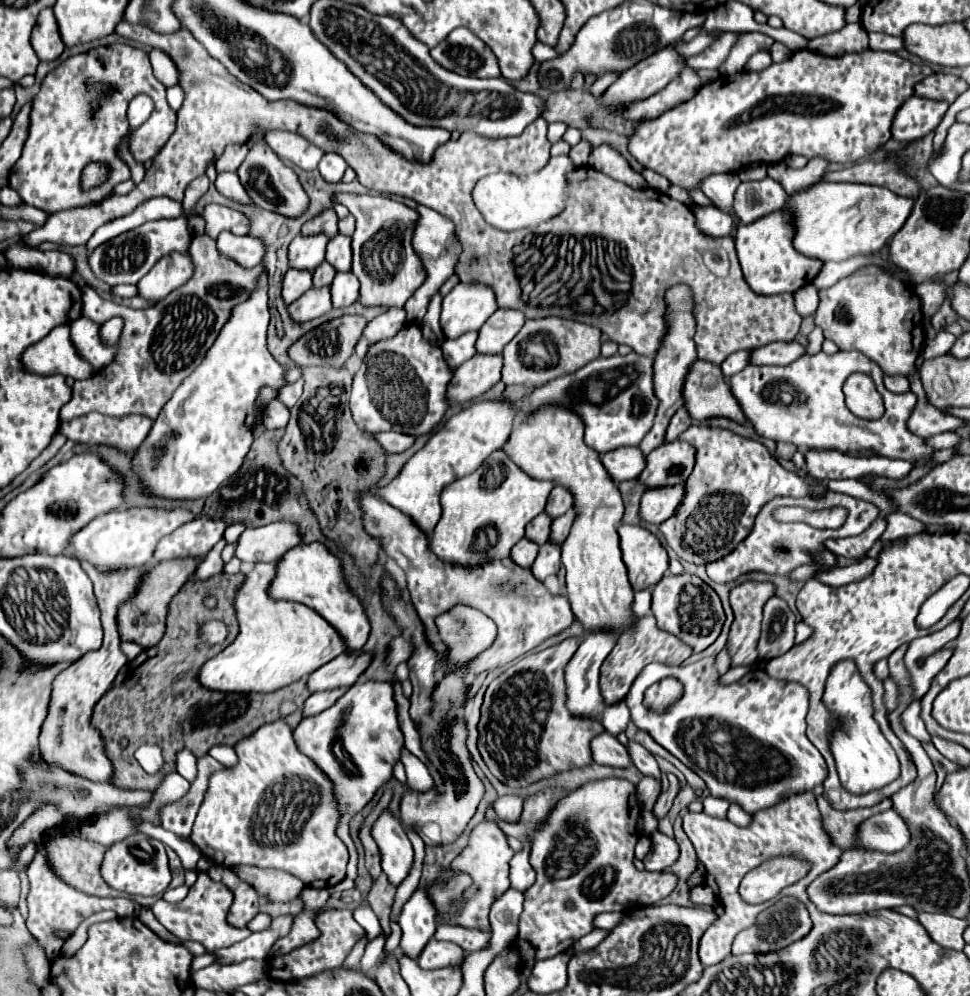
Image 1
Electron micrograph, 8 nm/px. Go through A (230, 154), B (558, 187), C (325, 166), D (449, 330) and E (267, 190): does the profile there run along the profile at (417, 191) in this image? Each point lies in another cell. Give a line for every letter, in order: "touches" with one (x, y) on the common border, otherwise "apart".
A: touches (226, 146)
B: touches (519, 174)
C: touches (340, 155)
D: touches (486, 285)
E: touches (254, 134)

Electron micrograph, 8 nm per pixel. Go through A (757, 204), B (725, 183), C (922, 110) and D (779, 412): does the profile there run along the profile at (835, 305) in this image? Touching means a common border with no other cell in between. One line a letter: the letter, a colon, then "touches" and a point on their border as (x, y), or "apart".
A: apart
B: apart
C: apart
D: touches (865, 356)

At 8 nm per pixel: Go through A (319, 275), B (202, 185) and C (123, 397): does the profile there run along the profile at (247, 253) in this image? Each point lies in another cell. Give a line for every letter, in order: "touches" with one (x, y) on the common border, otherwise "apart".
A: apart
B: apart
C: touches (233, 259)

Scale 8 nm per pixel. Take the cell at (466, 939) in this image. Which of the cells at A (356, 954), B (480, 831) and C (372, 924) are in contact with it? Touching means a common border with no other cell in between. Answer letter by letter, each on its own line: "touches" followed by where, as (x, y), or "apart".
A: apart
B: touches (471, 928)
C: apart

